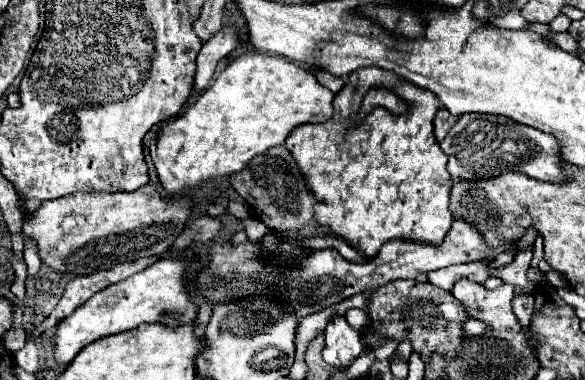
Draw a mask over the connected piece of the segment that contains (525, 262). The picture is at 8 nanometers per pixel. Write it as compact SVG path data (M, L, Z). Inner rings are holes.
M531 248L525 252L517 252L515 260L509 266L503 266L501 270L495 270L491 276L501 278L505 284L515 286L519 292L535 292L537 284L533 284L531 280L527 280L527 270L531 264Z

